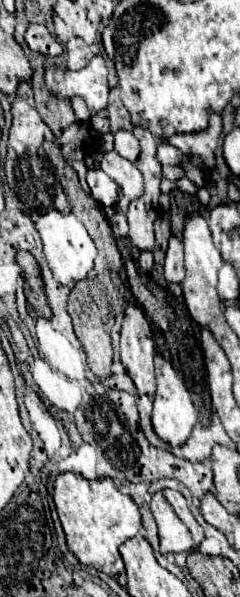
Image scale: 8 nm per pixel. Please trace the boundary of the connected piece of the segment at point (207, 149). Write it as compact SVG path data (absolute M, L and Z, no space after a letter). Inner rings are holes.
M212 112L206 130L202 130L202 132L192 132L192 134L174 134L174 136L168 138L168 140L158 138L156 142L158 142L158 144L168 142L168 144L172 144L172 146L176 146L176 148L180 148L180 150L192 152L194 156L204 158L206 168L212 170L212 168L214 168L214 148L216 148L216 144L218 144L220 134L222 134L222 118L220 118L216 112Z

